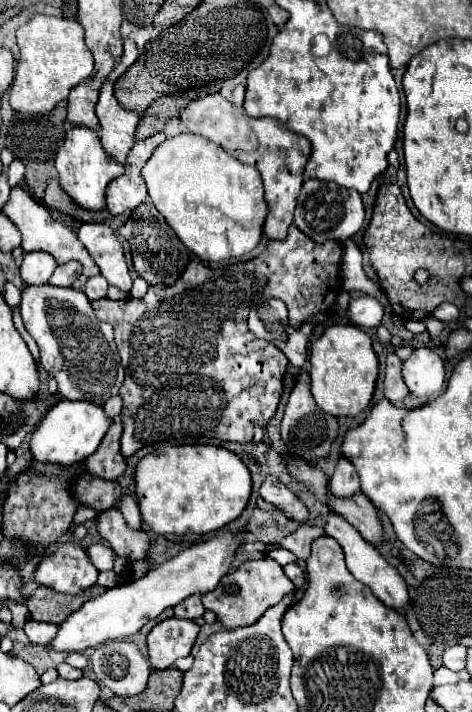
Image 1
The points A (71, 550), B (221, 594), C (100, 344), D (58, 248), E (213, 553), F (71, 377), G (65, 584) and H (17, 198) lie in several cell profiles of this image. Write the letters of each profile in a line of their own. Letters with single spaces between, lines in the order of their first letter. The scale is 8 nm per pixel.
A G
B
C F
D H
E

